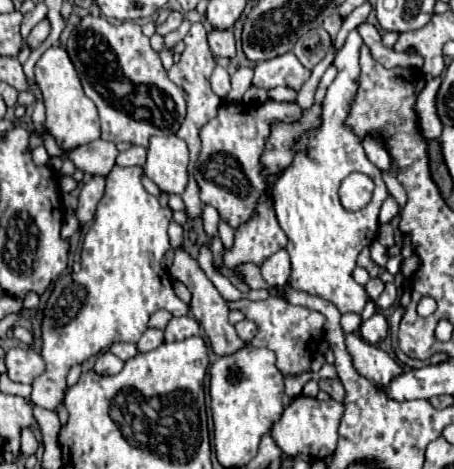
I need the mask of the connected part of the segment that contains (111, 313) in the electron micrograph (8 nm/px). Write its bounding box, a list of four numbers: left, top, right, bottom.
[31,165,189,412]

